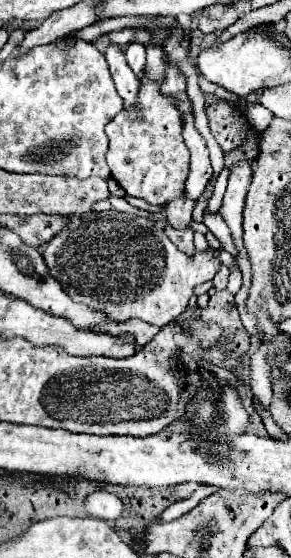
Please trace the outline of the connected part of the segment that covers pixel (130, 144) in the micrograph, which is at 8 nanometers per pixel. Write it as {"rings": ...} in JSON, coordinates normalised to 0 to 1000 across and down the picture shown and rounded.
{"rings":[[[433,50],[357,61],[323,81],[354,97],[381,77],[430,81],[454,75],[495,79],[502,86],[502,122],[467,172],[467,190],[454,197],[419,197],[392,215],[364,222],[364,240],[378,247],[378,269],[364,276],[385,319],[467,355],[488,355],[522,366],[570,366],[625,351],[632,326],[646,315],[653,272],[625,247],[632,208],[612,194],[605,176],[557,168],[550,154],[570,133],[577,115],[564,111],[564,90],[529,75],[509,50]]]}

